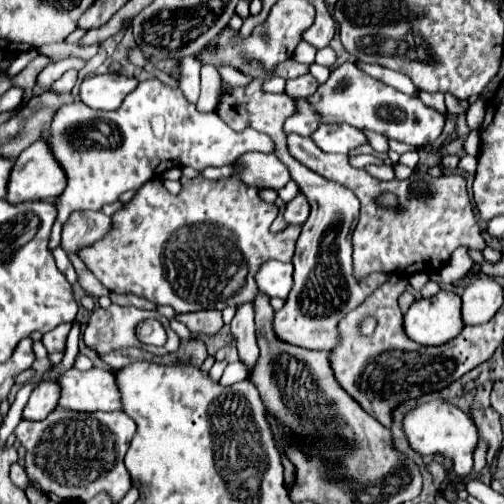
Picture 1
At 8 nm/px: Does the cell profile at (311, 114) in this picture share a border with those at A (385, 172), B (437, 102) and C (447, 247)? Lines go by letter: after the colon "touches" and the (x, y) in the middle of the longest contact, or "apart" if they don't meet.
A: apart
B: touches (430, 106)
C: touches (299, 135)

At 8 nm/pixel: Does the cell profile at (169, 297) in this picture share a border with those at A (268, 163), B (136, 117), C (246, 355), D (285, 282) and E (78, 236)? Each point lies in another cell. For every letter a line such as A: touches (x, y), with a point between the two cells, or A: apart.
A: touches (245, 182)
B: touches (147, 182)
C: touches (243, 301)
D: touches (262, 265)
E: touches (97, 238)

